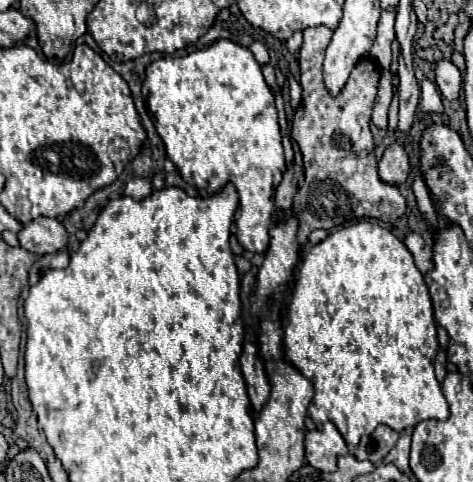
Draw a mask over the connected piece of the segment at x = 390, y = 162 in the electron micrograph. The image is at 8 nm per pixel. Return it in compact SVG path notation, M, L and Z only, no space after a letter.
M398 138L392 146L388 146L378 162L378 176L382 182L392 184L392 186L400 186L402 182L406 182L410 172L410 164L408 164L408 150L402 144L402 140Z

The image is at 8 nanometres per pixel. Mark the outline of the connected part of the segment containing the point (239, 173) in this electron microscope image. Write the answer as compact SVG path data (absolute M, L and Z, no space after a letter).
M222 38L188 56L154 60L146 66L142 96L154 114L154 126L164 140L166 154L176 164L182 178L204 192L218 192L222 184L232 182L240 194L240 208L234 220L236 238L246 250L264 252L270 240L268 228L274 212L274 190L282 182L286 164L274 94L264 82L262 66L256 62L252 52L246 46Z

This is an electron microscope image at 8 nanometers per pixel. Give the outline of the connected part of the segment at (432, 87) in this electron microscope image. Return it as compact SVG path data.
M425 78L421 84L421 108L426 113L439 114L444 108L439 94L437 94L437 87L432 81Z

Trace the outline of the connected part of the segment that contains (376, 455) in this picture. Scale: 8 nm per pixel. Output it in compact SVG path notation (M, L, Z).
M378 426L370 436L364 436L360 440L360 446L356 450L358 460L370 460L372 464L382 464L382 458L394 448L400 434L388 426Z

